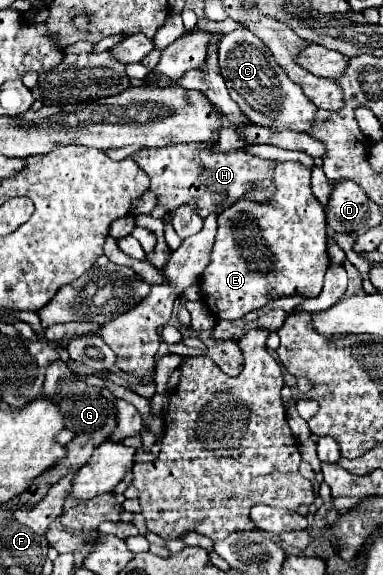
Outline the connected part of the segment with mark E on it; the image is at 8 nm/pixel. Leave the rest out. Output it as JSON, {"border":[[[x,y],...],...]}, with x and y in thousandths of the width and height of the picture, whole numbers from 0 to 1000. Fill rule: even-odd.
{"border":[[[721,282],[721,292],[715,292],[715,310],[710,310],[710,320],[721,323],[721,334],[705,348],[695,351],[653,351],[648,344],[627,344],[621,351],[611,351],[611,358],[590,362],[574,376],[569,376],[569,407],[564,407],[564,421],[559,421],[559,435],[548,442],[548,459],[543,466],[533,470],[527,483],[522,483],[522,515],[527,515],[527,525],[548,536],[554,550],[564,557],[616,557],[616,553],[632,553],[637,546],[679,536],[679,532],[695,532],[700,525],[731,518],[731,515],[757,515],[757,511],[789,511],[789,515],[804,515],[804,518],[820,518],[841,508],[841,487],[846,487],[846,477],[851,477],[851,466],[862,459],[856,452],[856,438],[851,438],[851,383],[846,383],[846,362],[841,355],[830,351],[830,344],[815,337],[809,330],[809,303],[815,296],[783,282]]]}

